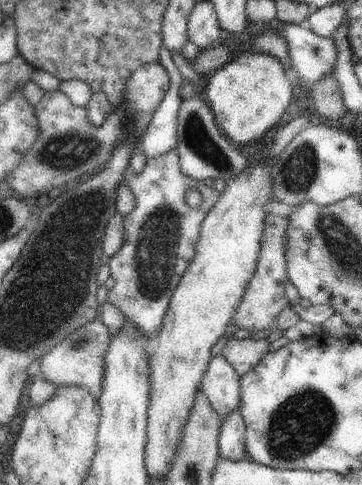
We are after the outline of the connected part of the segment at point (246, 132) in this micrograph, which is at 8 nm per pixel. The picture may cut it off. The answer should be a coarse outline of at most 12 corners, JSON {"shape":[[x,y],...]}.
{"shape":[[243,52],[205,83],[216,124],[259,141],[296,97],[283,64]]}

